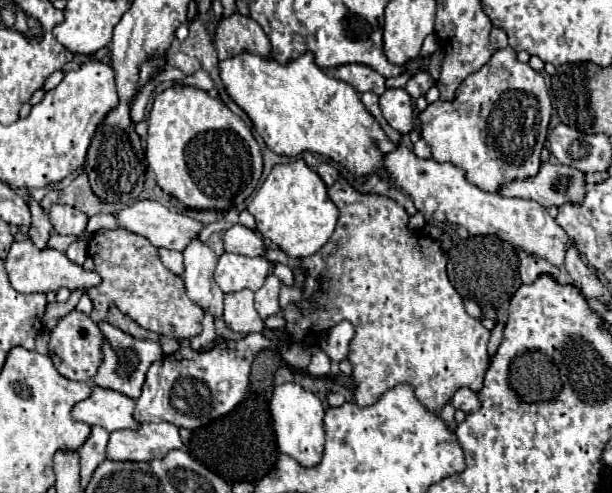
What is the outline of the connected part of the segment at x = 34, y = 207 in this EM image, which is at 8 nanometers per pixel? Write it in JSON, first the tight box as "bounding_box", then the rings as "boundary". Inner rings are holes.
{"bounding_box":[24,194,54,250],"boundary":[[[26,194],[24,200],[26,200],[26,204],[28,204],[30,212],[32,212],[32,222],[30,222],[30,228],[28,228],[28,238],[34,242],[34,246],[38,250],[46,250],[48,248],[48,240],[54,234],[54,228],[48,222],[48,216],[42,210],[42,206],[30,194]]]}

